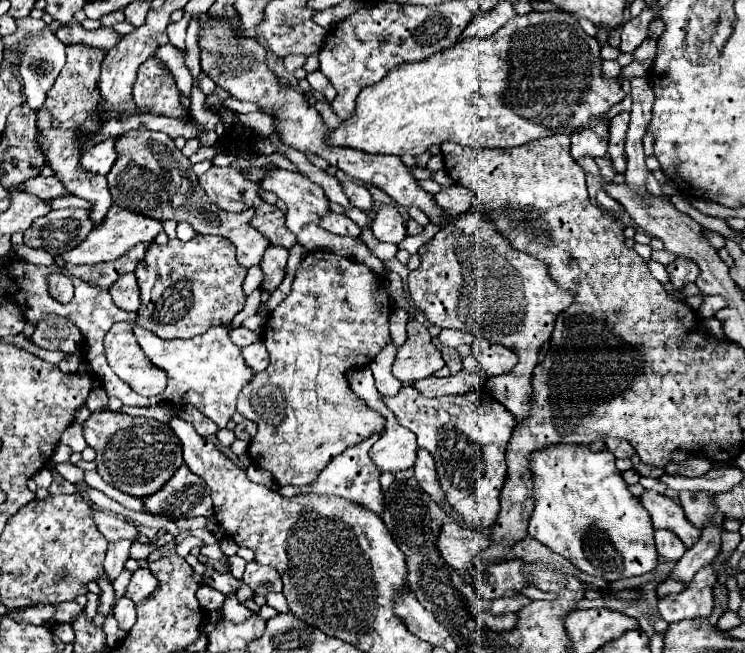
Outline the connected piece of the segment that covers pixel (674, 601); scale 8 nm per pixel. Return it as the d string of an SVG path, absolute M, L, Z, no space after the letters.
M708 564L700 570L690 586L680 594L670 594L658 600L660 616L666 622L678 622L684 618L708 618L714 608L714 586L718 576L714 574L714 566Z

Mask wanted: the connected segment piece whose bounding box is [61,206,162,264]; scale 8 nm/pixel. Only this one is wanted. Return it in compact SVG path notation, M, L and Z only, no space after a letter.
M112 206L112 210L108 210L108 218L100 222L100 226L96 226L96 230L88 234L88 238L74 250L64 252L61 257L65 262L72 264L96 264L96 262L116 260L122 254L126 254L136 242L152 242L160 232L162 232L162 222L156 222L142 214L128 212L120 206Z

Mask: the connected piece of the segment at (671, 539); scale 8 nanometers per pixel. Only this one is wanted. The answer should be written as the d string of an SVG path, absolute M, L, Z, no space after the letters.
M656 530L656 550L662 558L678 560L686 552L686 546L670 530Z

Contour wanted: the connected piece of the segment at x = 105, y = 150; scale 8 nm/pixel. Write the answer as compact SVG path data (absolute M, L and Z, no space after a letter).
M106 138L82 154L82 166L94 174L108 174L116 162L116 138Z

